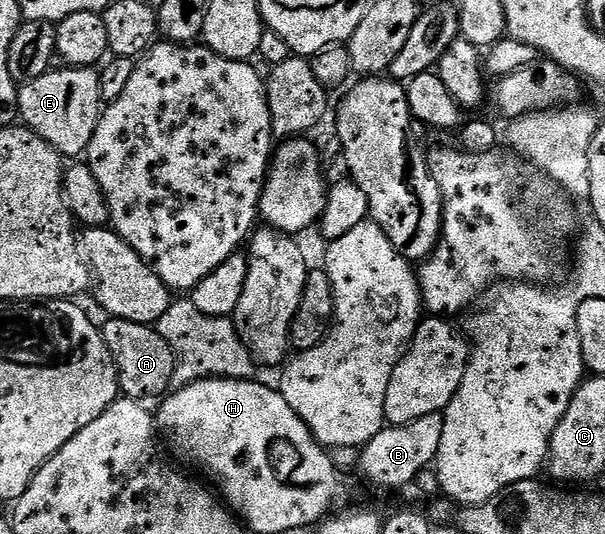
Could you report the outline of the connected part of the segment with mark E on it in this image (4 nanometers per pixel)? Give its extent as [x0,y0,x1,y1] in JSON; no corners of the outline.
[18,66,101,158]

